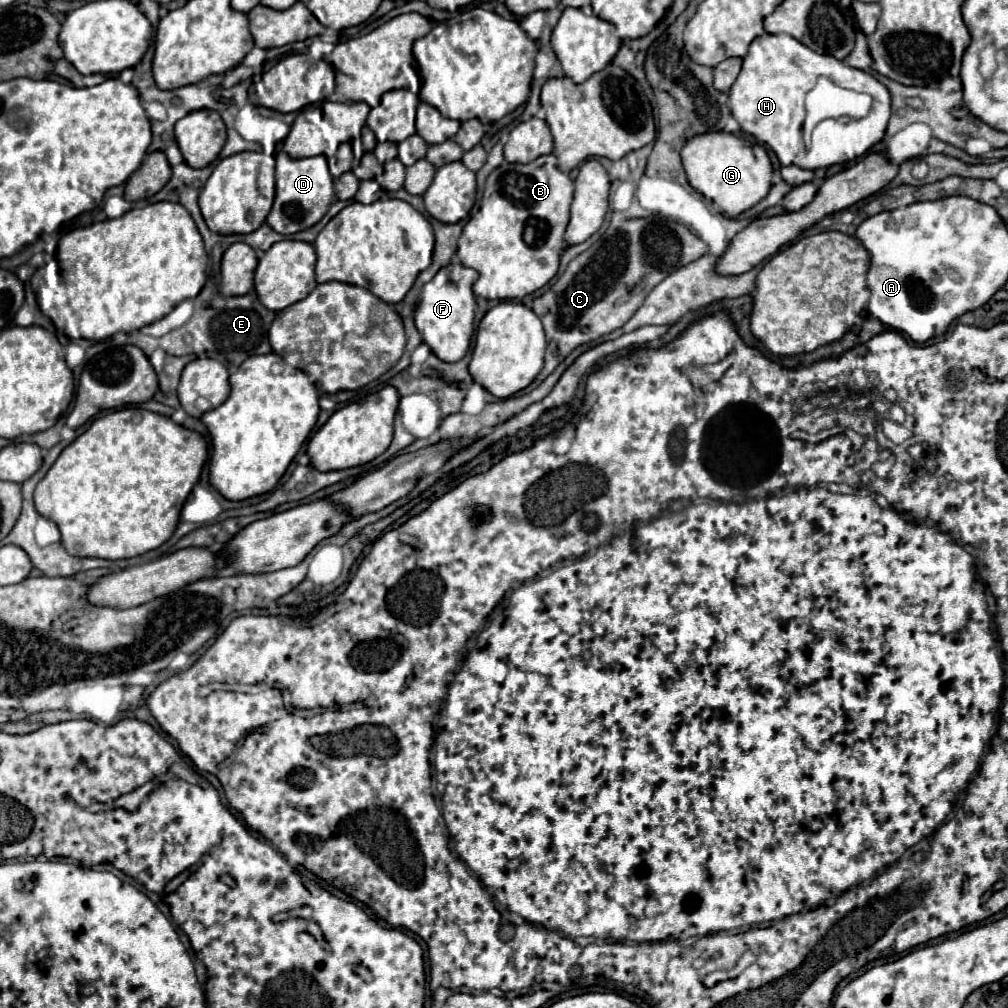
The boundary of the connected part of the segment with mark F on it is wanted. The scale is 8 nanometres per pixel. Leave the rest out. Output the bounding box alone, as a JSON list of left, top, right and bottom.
[415,263,479,363]

